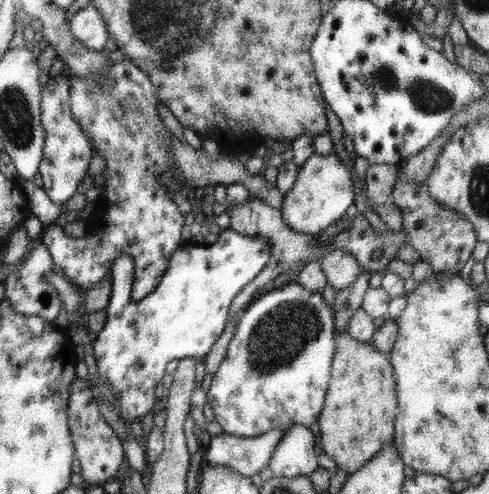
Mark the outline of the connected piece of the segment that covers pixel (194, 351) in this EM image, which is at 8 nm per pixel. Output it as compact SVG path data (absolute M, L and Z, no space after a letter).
M230 227L222 230L217 241L213 244L195 245L193 241L187 241L187 249L176 249L171 263L164 273L163 279L157 285L150 297L137 300L132 293L134 284L134 263L128 253L122 253L112 263L111 267L111 297L107 304L107 321L92 343L99 378L110 384L113 392L117 394L119 404L119 416L122 421L131 423L137 429L141 421L148 413L155 413L155 403L159 403L155 397L155 385L163 379L167 365L173 359L199 359L208 356L213 345L224 333L226 323L229 321L228 313L235 297L257 275L265 269L272 257L272 241L268 237L257 235L249 237L248 234L237 233Z

